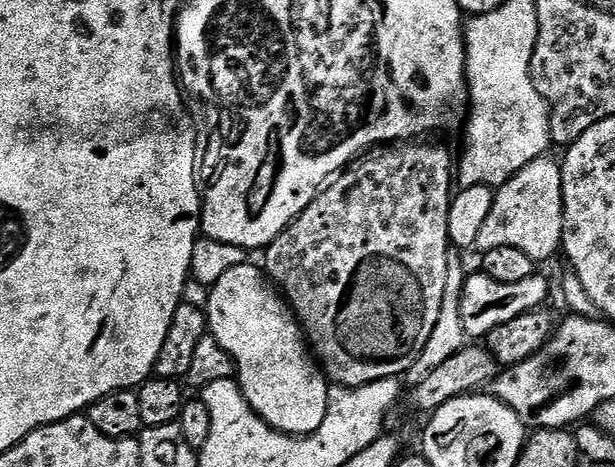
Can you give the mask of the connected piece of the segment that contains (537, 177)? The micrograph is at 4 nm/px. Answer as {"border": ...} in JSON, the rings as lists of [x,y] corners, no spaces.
{"border":[[[542,157],[523,165],[515,177],[496,188],[483,229],[479,229],[476,250],[484,253],[500,247],[523,249],[534,261],[549,259],[562,250],[561,234],[565,228],[561,164],[555,158]]]}

